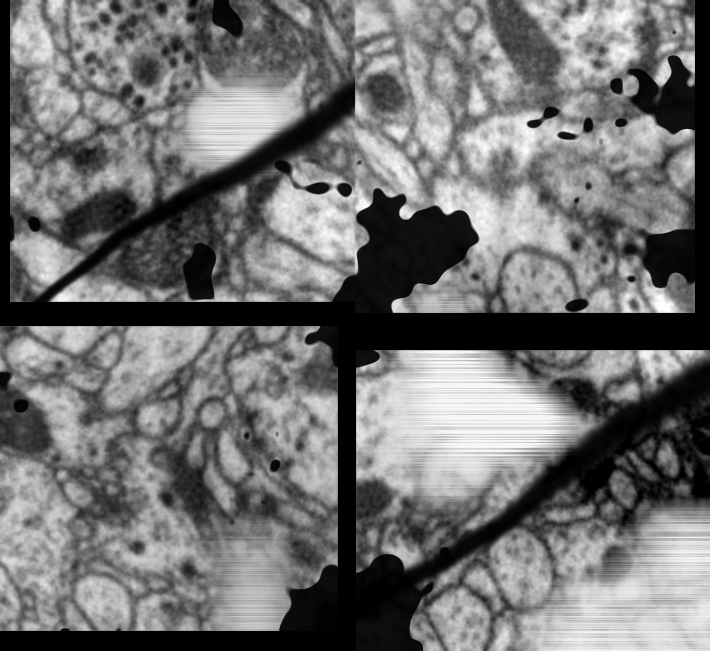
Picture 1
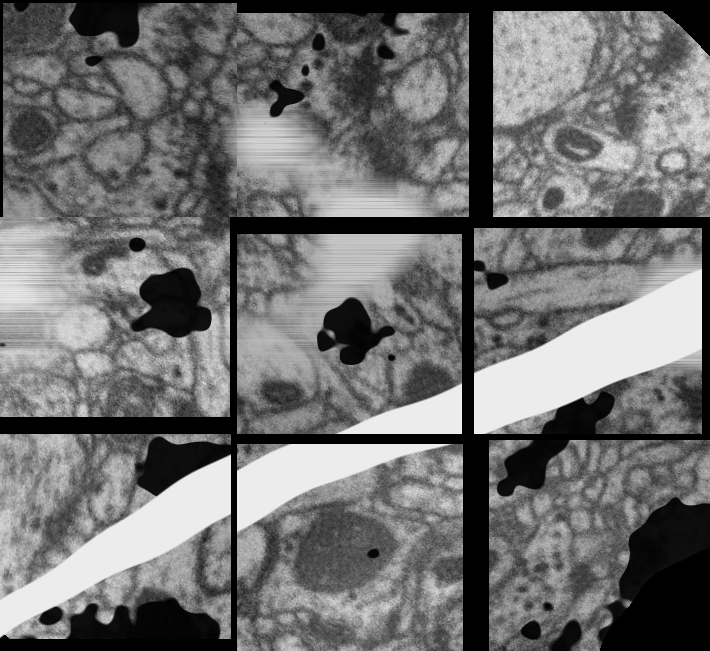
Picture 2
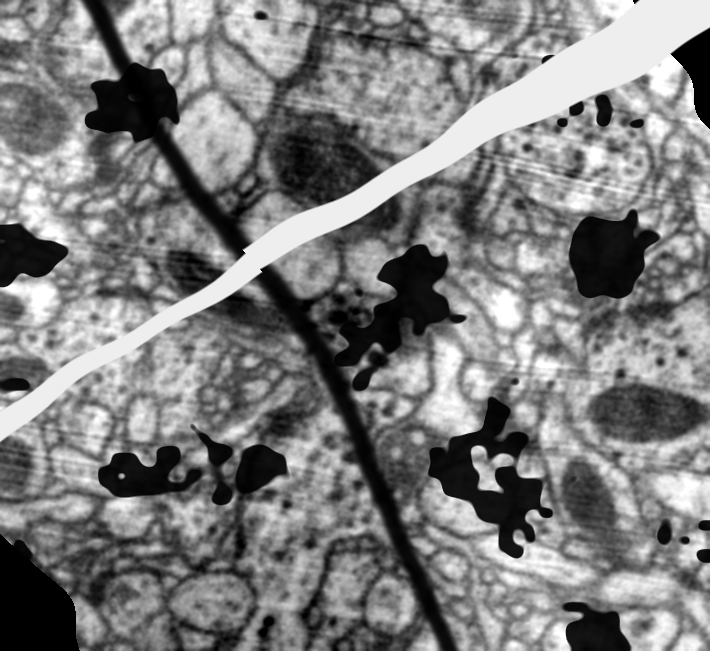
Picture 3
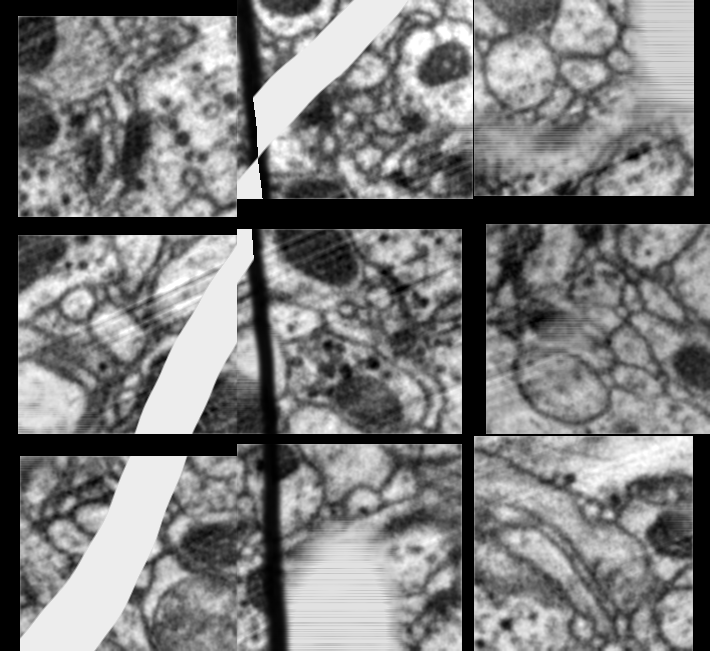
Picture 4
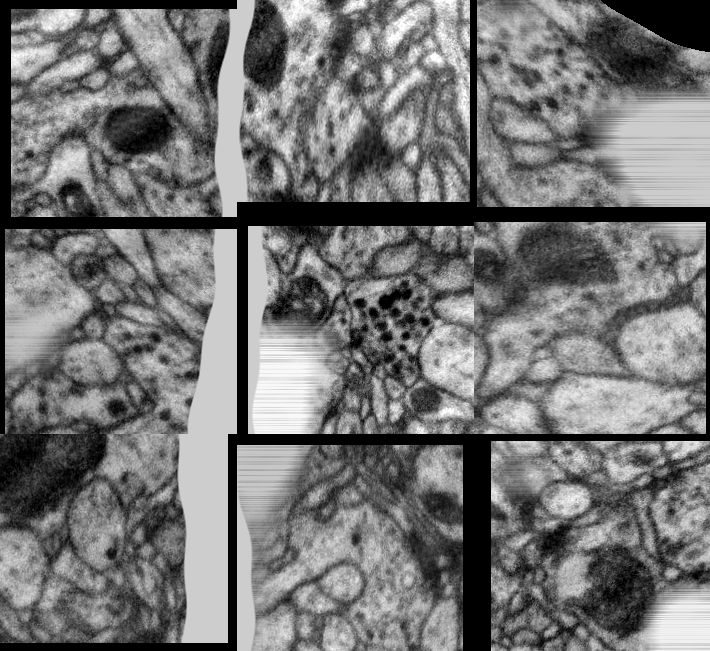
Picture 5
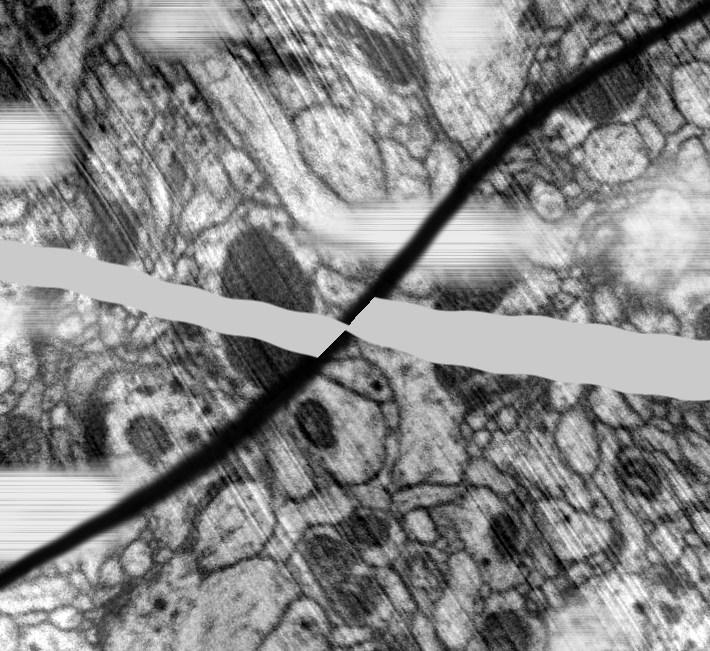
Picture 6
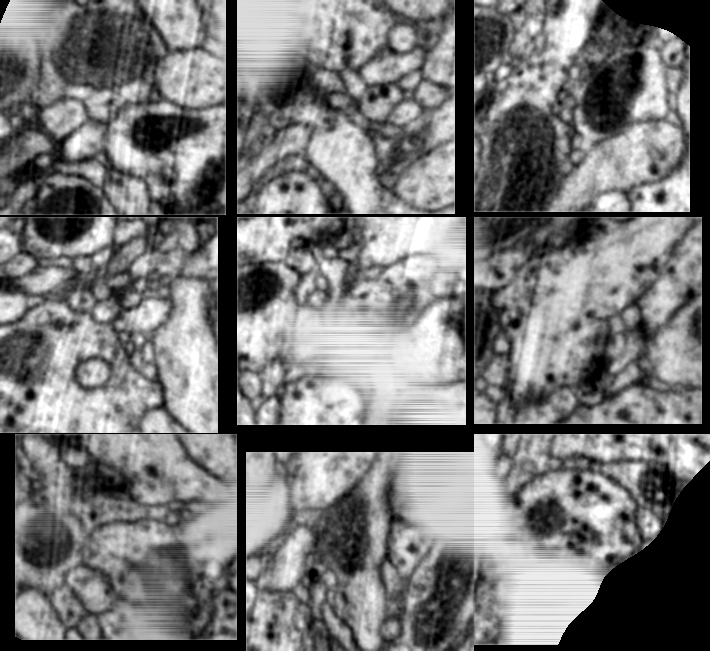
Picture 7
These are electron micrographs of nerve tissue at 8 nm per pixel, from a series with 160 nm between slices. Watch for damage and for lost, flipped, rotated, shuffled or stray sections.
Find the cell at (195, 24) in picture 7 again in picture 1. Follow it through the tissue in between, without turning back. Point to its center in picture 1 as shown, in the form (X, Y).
(465, 625)

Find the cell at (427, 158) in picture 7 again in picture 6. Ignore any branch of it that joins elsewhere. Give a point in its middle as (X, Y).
(340, 152)

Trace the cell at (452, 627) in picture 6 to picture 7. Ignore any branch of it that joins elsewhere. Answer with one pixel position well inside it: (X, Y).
(210, 442)

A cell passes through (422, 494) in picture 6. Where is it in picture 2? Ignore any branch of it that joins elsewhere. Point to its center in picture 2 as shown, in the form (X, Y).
(177, 368)

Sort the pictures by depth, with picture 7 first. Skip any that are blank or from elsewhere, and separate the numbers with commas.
7, 4, 1, 3, 5, 2, 6

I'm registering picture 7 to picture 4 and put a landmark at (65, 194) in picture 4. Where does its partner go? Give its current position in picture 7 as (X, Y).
(126, 536)

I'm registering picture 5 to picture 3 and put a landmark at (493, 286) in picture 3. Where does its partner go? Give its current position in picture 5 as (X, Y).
(401, 155)

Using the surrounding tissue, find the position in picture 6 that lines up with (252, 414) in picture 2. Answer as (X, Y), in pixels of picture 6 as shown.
(305, 461)

